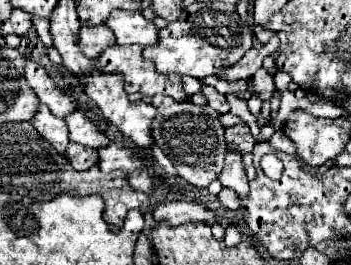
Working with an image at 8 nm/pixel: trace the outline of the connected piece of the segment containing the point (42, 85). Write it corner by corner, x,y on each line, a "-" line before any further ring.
26,59
24,71
26,71
28,85
34,89
40,103
44,103
52,111
52,115
66,117
68,113
72,113
76,109
76,105
70,101
66,91
54,83
54,79
46,73
46,69
42,65
34,63
32,59

